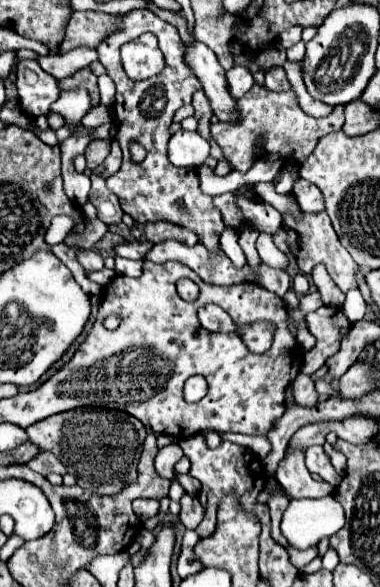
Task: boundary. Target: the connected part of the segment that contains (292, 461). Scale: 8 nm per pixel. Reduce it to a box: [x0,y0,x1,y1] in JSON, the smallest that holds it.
[276,451,334,499]

